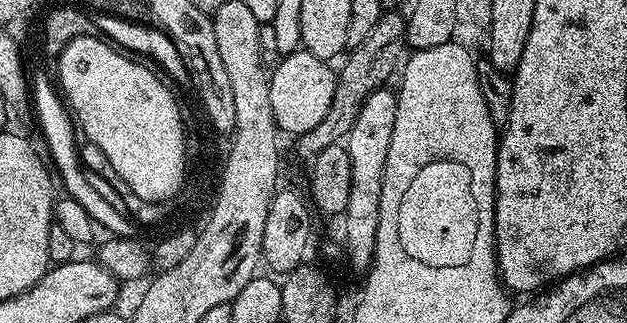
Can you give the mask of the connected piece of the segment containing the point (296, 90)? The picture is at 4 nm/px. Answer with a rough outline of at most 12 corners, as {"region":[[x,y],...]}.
{"region":[[301,48],[269,71],[283,135],[316,128],[336,70]]}

